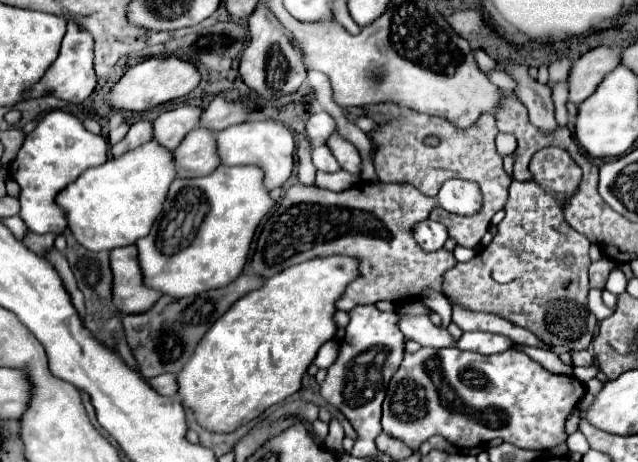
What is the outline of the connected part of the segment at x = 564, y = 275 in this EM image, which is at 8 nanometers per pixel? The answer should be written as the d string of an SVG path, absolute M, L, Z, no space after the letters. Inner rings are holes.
M543 148L531 158L529 170L531 180L525 182L513 180L509 188L509 200L505 204L505 218L497 226L497 234L493 236L491 244L485 246L483 252L477 256L479 262L463 262L449 268L443 276L443 294L449 298L451 306L457 304L473 312L497 314L513 322L515 326L531 330L539 340L543 340L551 348L565 346L569 352L581 352L587 350L587 346L591 344L597 326L595 314L589 312L587 308L587 292L589 292L587 268L591 264L589 240L579 232L575 232L563 218L565 202L579 188L581 168L571 160L571 156L565 150ZM503 258L513 258L513 276L515 276L505 284L493 278L493 266Z

